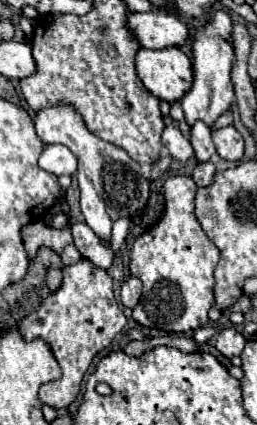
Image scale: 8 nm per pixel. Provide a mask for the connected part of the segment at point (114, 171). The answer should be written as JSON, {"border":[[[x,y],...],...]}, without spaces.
{"border":[[[52,106],[46,110],[40,110],[36,114],[36,134],[44,144],[60,142],[72,150],[72,154],[78,160],[80,170],[78,186],[80,186],[80,210],[84,216],[84,222],[94,230],[94,234],[102,240],[102,244],[110,244],[112,224],[118,218],[130,216],[134,210],[142,208],[148,200],[150,188],[148,180],[144,178],[140,164],[134,162],[122,148],[100,140],[88,128],[84,126],[82,116],[72,106]]]}

